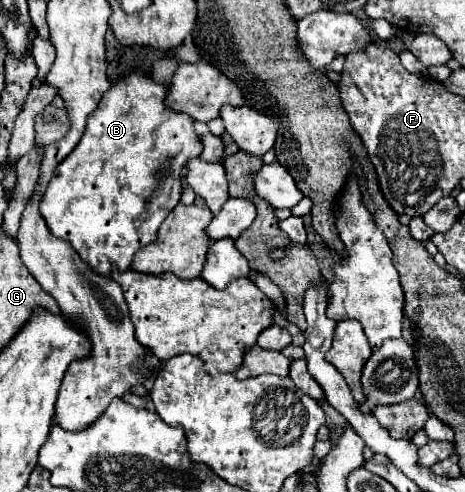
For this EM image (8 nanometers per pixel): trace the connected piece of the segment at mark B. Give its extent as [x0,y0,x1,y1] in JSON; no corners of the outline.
[39,72,203,276]

